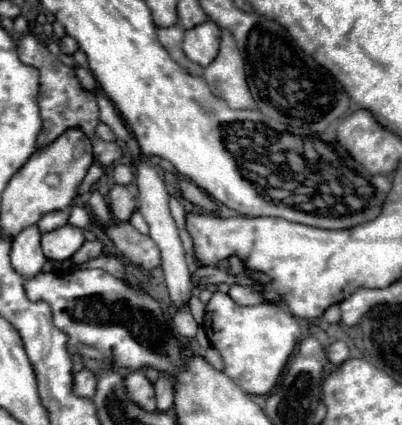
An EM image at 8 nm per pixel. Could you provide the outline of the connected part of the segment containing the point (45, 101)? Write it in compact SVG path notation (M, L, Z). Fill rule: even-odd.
M26 32L18 42L16 42L16 48L18 48L18 56L24 64L28 66L36 66L38 72L40 72L40 96L38 96L38 104L40 104L40 116L44 120L42 124L42 130L38 134L38 142L36 146L38 148L46 148L50 146L60 134L64 134L66 130L70 128L80 128L90 144L92 144L92 154L94 154L94 162L98 162L100 166L112 166L116 160L120 160L122 156L122 148L116 144L116 142L104 142L96 136L96 126L100 122L98 118L98 106L96 106L96 98L92 92L84 90L74 74L74 68L62 64L58 58L54 58L50 54L50 50L38 42L38 38L30 32Z

